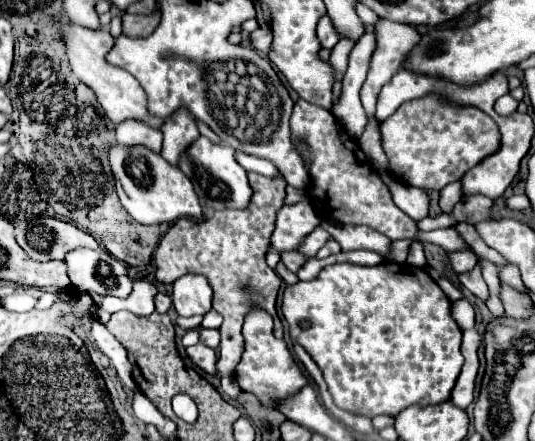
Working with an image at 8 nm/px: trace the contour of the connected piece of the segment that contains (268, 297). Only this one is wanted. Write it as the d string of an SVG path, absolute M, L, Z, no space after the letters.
M249 172L249 182L253 188L253 196L249 200L249 208L243 210L215 210L207 214L203 220L177 220L169 232L163 236L155 250L155 278L161 284L173 284L177 278L185 274L201 274L209 280L215 296L213 308L221 312L225 318L219 332L219 358L217 372L219 376L231 376L237 362L243 354L243 316L255 308L265 308L275 318L275 338L283 338L283 326L275 312L275 300L281 286L281 278L267 266L265 254L269 250L269 236L275 230L275 214L283 206L285 198L285 180L283 178L265 178Z

